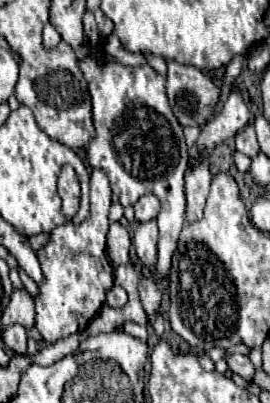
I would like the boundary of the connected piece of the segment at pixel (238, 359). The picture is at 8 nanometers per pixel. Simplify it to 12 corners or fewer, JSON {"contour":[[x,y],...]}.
{"contour":[[232,353],[226,363],[246,381],[254,377],[254,365],[246,355]]}

